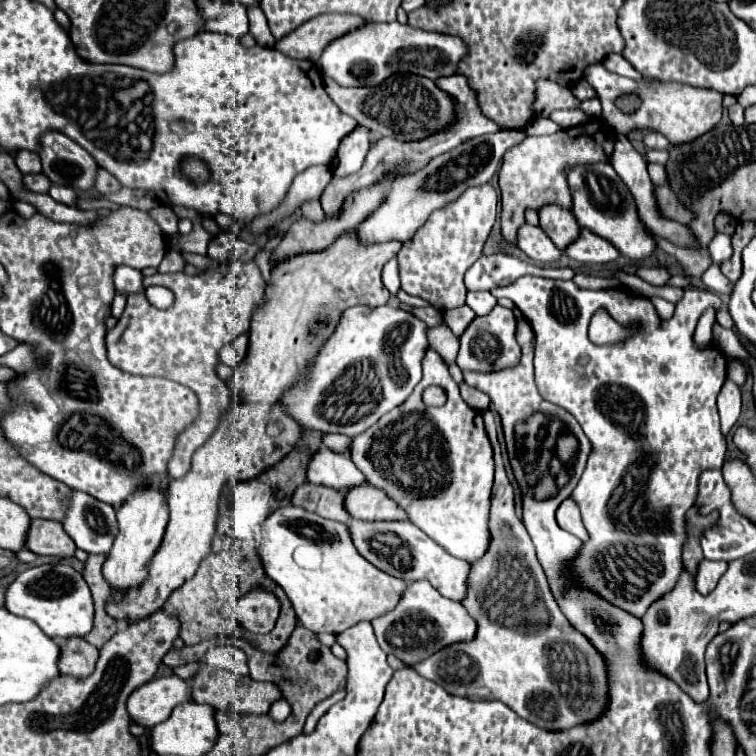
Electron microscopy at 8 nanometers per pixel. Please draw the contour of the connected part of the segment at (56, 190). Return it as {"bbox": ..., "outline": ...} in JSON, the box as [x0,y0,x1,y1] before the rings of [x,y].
{"bbox":[49,186,77,204],"outline":[[[51,186],[49,196],[57,202],[63,202],[63,204],[75,204],[75,200],[77,200],[75,190],[67,188],[67,186]]]}

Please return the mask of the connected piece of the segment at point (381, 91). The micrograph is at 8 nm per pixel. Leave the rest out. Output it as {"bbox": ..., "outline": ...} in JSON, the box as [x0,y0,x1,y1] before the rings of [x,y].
{"bbox":[323,74,455,140],"outline":[[[409,74],[391,76],[377,88],[343,88],[331,78],[325,78],[323,82],[327,94],[343,112],[379,136],[391,136],[397,140],[421,140],[455,120],[451,98],[429,78]]]}

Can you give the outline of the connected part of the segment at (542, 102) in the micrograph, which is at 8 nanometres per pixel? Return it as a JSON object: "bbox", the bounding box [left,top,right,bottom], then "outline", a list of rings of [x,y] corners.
{"bbox":[533,80,579,118],"outline":[[[539,80],[537,84],[537,100],[533,112],[537,118],[547,118],[555,108],[579,108],[579,100],[573,96],[569,88],[563,88],[549,80]]]}

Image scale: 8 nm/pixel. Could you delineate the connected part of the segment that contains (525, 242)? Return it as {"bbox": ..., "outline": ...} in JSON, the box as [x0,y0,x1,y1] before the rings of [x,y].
{"bbox":[517,224,561,264],"outline":[[[531,224],[519,226],[517,246],[537,264],[547,264],[561,256],[561,250],[551,242],[551,238],[539,226]]]}

